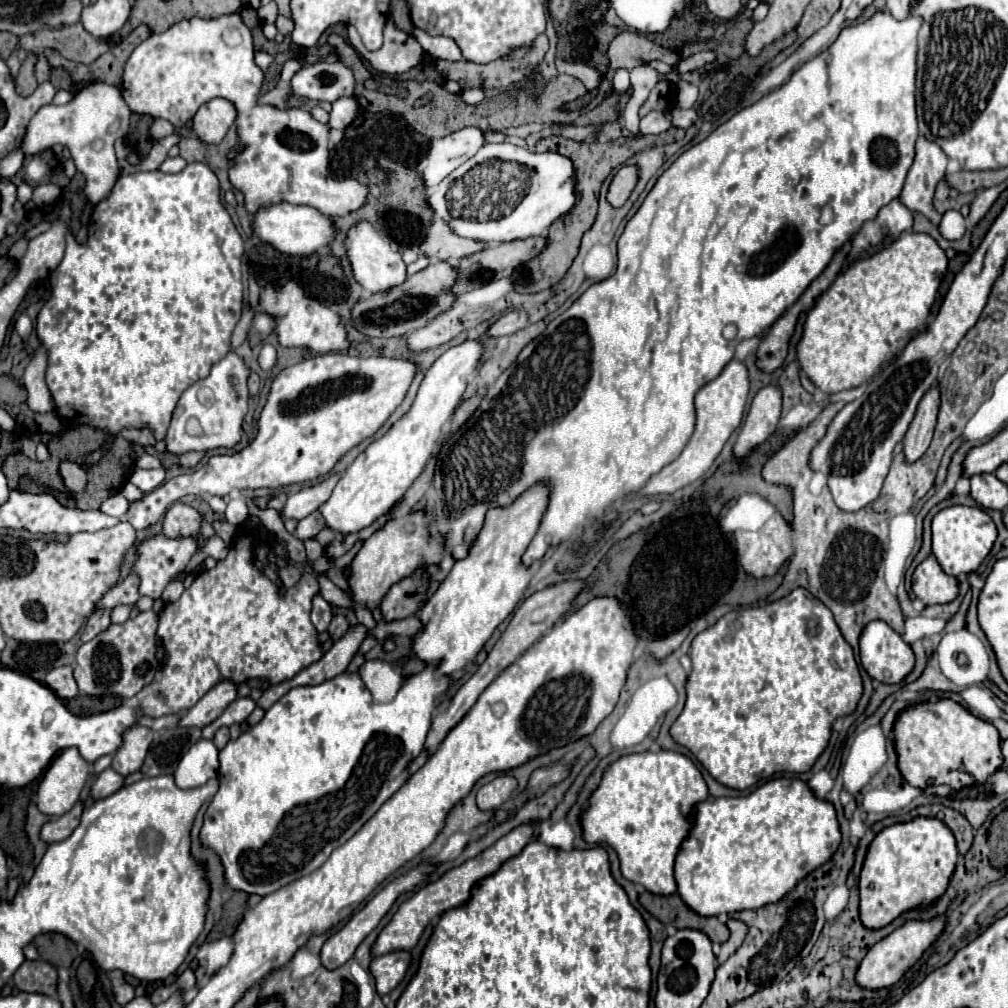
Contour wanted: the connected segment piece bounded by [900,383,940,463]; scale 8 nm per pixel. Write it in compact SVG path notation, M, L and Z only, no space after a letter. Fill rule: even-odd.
M934 383L926 391L926 395L920 399L916 415L900 443L906 463L914 463L926 453L926 449L932 441L938 411L940 411L940 389L938 389L938 383Z

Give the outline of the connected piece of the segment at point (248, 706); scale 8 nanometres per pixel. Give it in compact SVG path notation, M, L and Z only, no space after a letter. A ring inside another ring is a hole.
M250 697L232 701L232 703L228 705L228 709L226 709L214 723L210 723L210 725L204 727L202 737L204 737L204 739L214 739L214 733L216 733L220 727L224 727L224 725L230 727L230 725L234 725L234 723L246 721L246 717L252 713L254 707L256 707L256 701L252 701Z

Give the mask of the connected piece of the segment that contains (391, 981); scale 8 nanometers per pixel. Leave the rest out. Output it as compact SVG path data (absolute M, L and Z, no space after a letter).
M392 951L376 957L370 965L370 971L376 979L376 991L380 995L390 993L404 979L410 963L412 963L410 951Z

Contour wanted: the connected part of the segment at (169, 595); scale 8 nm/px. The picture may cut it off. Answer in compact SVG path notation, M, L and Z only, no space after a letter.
M175 580L169 583L162 594L162 599L166 603L171 603L180 598L185 588L183 582L180 580Z

